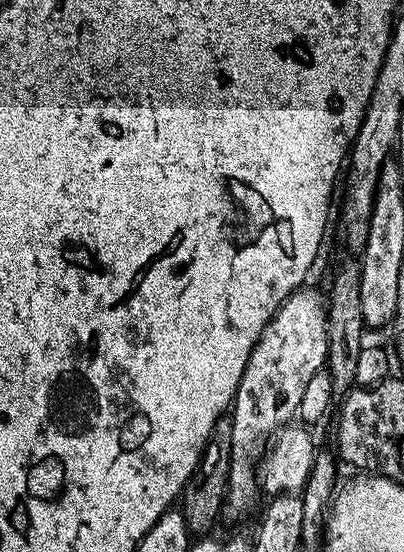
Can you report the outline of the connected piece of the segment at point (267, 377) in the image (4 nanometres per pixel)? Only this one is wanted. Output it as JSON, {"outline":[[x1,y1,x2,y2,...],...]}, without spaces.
{"outline":[[302,287,293,295,283,300,282,308,276,310,269,322,267,330,261,334,257,346,253,346,251,363,245,366,243,380,237,386,237,394,233,405,233,423,235,435,233,437,233,459,229,466,229,482,227,483,227,498,225,501,226,515,243,516,261,497,258,475,253,470,258,469,263,453,269,447,269,438,274,437,278,429,290,425,296,419,299,403,305,391,305,386,313,378,317,370,325,367,327,354,327,334,325,321,328,305,325,303,324,293,313,288]]}

